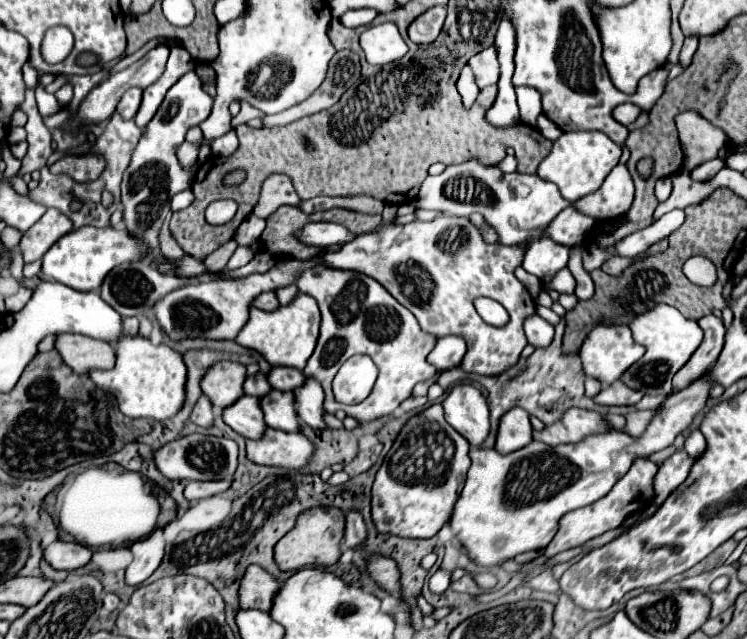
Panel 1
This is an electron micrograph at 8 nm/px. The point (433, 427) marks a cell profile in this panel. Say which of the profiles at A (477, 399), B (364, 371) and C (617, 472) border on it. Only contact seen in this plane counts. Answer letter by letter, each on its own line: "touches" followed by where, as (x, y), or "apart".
A: touches (452, 426)
B: apart
C: touches (463, 484)

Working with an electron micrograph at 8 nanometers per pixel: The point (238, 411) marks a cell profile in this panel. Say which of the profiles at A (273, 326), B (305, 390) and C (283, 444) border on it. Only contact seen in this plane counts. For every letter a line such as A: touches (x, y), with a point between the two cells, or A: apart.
A: apart
B: apart
C: touches (259, 437)

